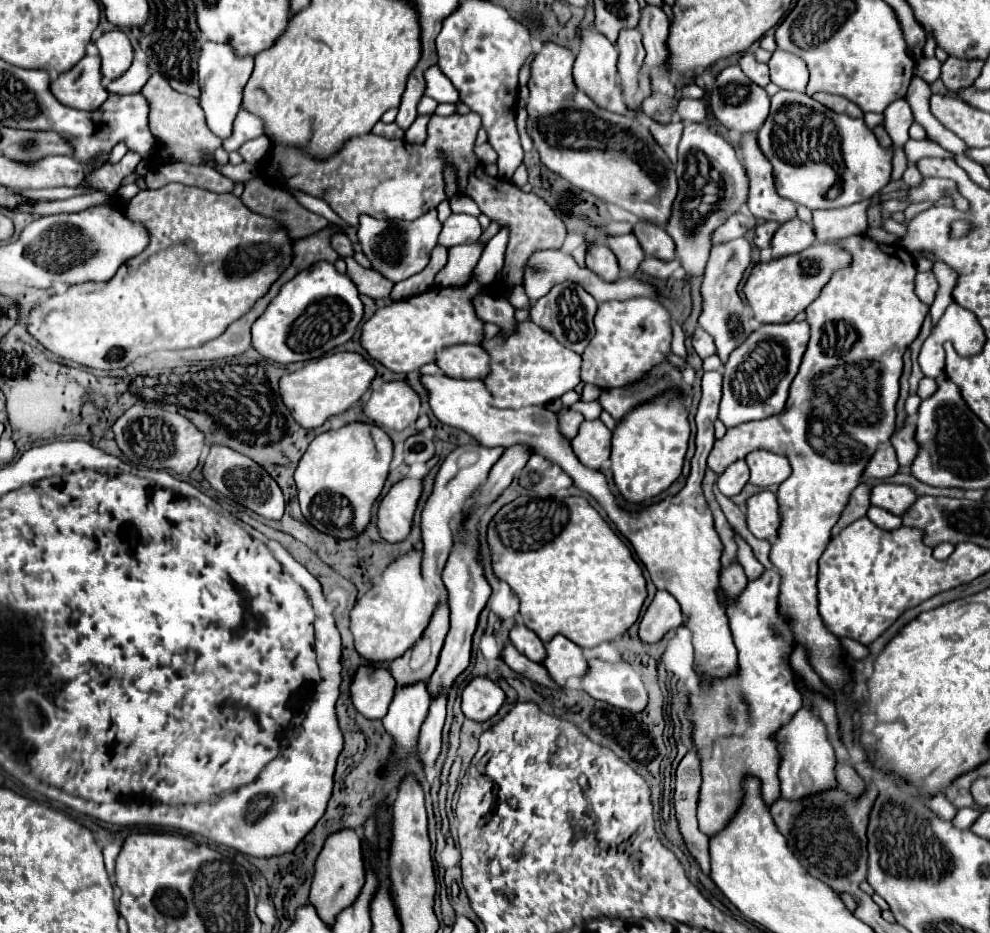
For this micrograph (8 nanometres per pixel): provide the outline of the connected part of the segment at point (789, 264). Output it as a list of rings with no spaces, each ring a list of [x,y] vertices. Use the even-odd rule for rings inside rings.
[[[815,243],[801,253],[773,259],[769,263],[757,263],[743,287],[743,293],[759,323],[789,323],[797,313],[805,311],[819,289],[831,279],[833,271],[839,271],[851,263],[851,255],[837,243]]]

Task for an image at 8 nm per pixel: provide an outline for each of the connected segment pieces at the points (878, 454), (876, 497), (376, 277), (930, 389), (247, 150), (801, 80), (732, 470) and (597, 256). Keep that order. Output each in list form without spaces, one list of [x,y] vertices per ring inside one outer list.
[[[887,443],[885,447],[881,445],[873,453],[871,461],[867,463],[867,467],[863,471],[863,479],[884,480],[884,478],[889,478],[896,474],[899,468],[899,463],[895,459],[895,449]]]
[[[881,483],[871,491],[871,503],[897,517],[901,517],[915,503],[915,499],[917,499],[915,491],[911,491],[911,487],[907,485]]]
[[[345,257],[345,263],[347,263],[347,275],[353,279],[359,293],[375,297],[375,299],[389,297],[389,293],[393,289],[393,283],[387,281],[381,273],[361,267],[353,257]]]
[[[923,377],[923,379],[919,381],[917,395],[919,395],[921,399],[927,399],[927,397],[931,397],[935,391],[937,391],[937,383],[935,383],[935,379],[927,379],[927,377]]]
[[[261,135],[261,137],[257,137],[257,139],[251,139],[251,141],[243,143],[241,149],[239,149],[239,153],[241,153],[241,157],[243,157],[247,163],[257,165],[257,163],[263,159],[263,155],[269,153],[269,147],[271,147],[271,141],[269,141],[265,135]]]
[[[775,49],[773,57],[769,59],[771,69],[771,81],[789,91],[805,91],[809,81],[809,71],[803,59],[795,57],[793,53],[787,53],[783,49]]]
[[[737,461],[733,465],[727,467],[725,473],[719,475],[717,487],[725,497],[735,497],[741,493],[741,489],[745,487],[745,483],[749,481],[749,469],[745,461]]]
[[[595,243],[587,251],[587,269],[597,273],[605,281],[617,281],[619,279],[619,265],[617,257],[607,245]]]

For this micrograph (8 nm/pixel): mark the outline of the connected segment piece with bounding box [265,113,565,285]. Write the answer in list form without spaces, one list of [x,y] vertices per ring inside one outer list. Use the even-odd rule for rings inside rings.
[[[455,113],[451,117],[433,115],[429,121],[429,135],[423,145],[413,145],[405,139],[385,139],[373,133],[365,133],[345,141],[343,147],[327,159],[311,157],[299,147],[275,145],[273,155],[265,163],[265,173],[271,179],[281,179],[291,189],[299,189],[307,195],[327,201],[329,207],[343,221],[357,227],[361,215],[371,215],[375,219],[415,221],[429,209],[435,209],[441,201],[447,199],[443,171],[447,165],[451,165],[457,173],[459,191],[471,197],[491,221],[497,221],[501,227],[509,229],[503,279],[509,285],[521,285],[523,265],[529,255],[539,249],[559,249],[565,239],[565,225],[553,213],[553,209],[535,193],[523,193],[515,183],[503,181],[499,177],[489,177],[485,173],[485,165],[473,151],[479,127],[481,117],[477,113]],[[381,183],[387,185],[387,209],[373,209],[371,197]]]

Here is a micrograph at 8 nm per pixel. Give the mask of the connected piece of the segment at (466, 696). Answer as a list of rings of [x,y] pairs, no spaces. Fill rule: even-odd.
[[[475,677],[463,689],[463,713],[471,721],[491,719],[505,701],[503,689],[487,677]]]

